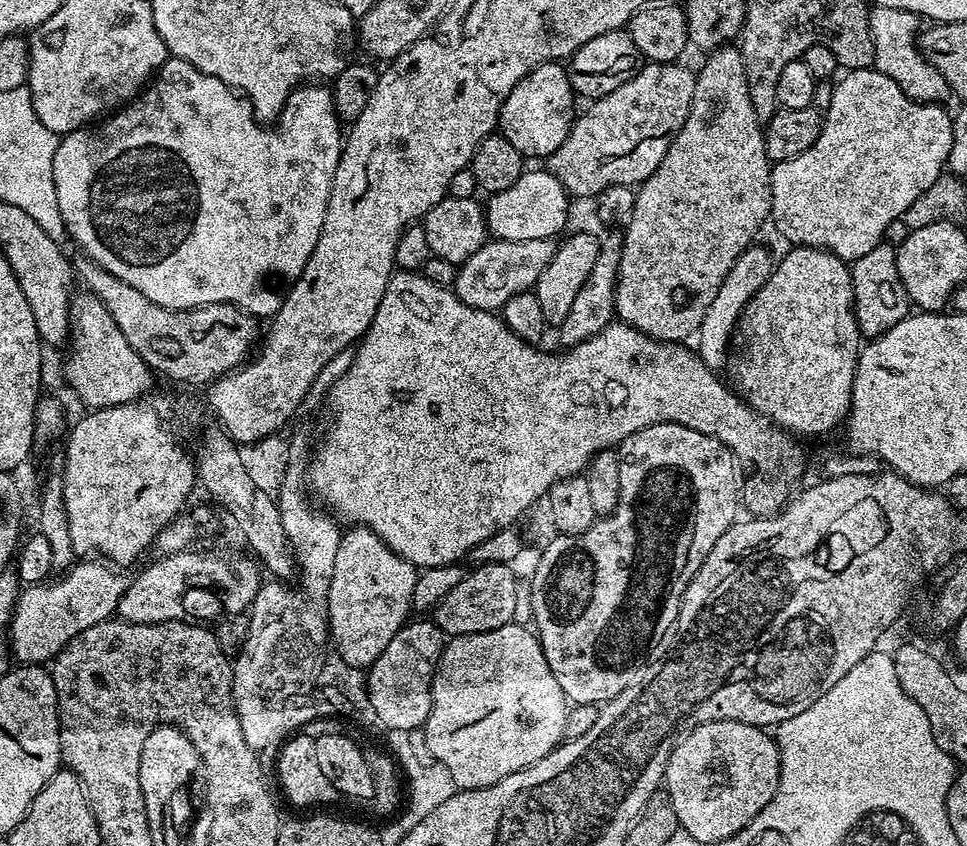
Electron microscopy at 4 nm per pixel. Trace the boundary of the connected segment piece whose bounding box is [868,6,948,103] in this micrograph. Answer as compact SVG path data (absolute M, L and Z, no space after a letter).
M874 6L869 11L871 37L874 40L875 67L880 73L898 82L898 86L912 100L920 103L935 103L948 92L948 87L943 78L936 74L933 67L924 56L920 55L917 38L920 32L920 18L916 13L904 11L896 7Z

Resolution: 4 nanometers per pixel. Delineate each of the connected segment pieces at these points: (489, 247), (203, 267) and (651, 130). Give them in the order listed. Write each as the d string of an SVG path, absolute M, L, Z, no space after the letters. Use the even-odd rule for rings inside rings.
M530 238L522 242L489 239L469 260L459 265L454 285L456 297L478 310L496 312L503 309L504 304L519 292L535 289L542 270L550 258L554 258L556 245L555 239Z
M169 58L135 100L131 101L127 106L121 107L115 114L109 115L103 122L97 123L95 126L79 128L76 132L67 133L60 140L58 150L54 154L54 191L58 193L58 210L62 210L62 222L66 226L73 245L77 249L80 248L79 251L83 255L89 256L94 262L98 262L98 266L102 266L102 270L108 270L110 274L114 274L114 278L120 278L122 282L126 282L126 286L134 286L134 290L138 290L143 296L150 298L150 302L158 302L158 306L177 309L201 308L203 304L235 304L237 308L257 318L263 318L263 316L271 318L275 316L278 309L282 306L288 289L302 274L306 262L310 262L310 254L314 254L314 246L318 246L318 238L322 234L322 222L326 218L326 206L330 202L330 186L334 178L334 170L340 161L340 149L342 147L342 128L340 132L342 121L334 110L331 87L325 86L320 82L305 82L299 88L293 88L292 93L288 95L288 102L284 105L283 112L280 113L272 127L261 126L258 123L251 104L236 89L228 88L218 78L214 78L210 74L202 74L202 70L190 66L190 62Z
M680 62L645 63L632 79L618 86L618 90L610 90L610 94L593 99L590 108L573 119L566 142L546 160L547 171L562 182L569 197L595 198L608 189L604 184L604 156L622 154L642 138L670 130L678 122L686 122L682 116L690 114L694 102L696 72L682 65Z

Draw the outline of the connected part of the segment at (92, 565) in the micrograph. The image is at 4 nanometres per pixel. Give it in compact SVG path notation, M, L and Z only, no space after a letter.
M84 558L73 563L63 573L61 580L53 579L51 582L34 584L21 591L17 601L16 610L12 614L10 625L10 652L16 656L21 665L44 666L56 659L56 656L67 644L82 630L90 630L90 626L98 626L104 620L111 620L116 616L118 602L128 589L129 577L124 577L119 567L105 562L100 558Z

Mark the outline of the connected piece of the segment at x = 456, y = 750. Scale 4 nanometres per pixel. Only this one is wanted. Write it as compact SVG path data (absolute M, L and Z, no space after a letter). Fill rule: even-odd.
M513 622L502 626L498 630L486 630L478 634L466 634L465 636L453 636L444 645L444 653L440 655L440 663L436 666L436 673L432 679L432 705L430 714L423 726L426 746L433 759L446 766L450 775L454 778L457 789L462 788L485 788L494 786L502 778L538 762L538 758L546 758L565 739L566 714L570 707L570 701L562 694L562 686L558 686L554 674L550 674L550 666L544 657L544 651L540 645L535 631L523 628L519 622Z

